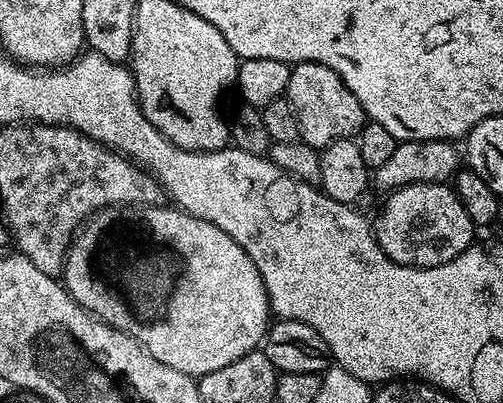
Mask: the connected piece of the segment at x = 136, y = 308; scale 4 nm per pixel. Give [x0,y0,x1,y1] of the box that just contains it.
[62,203,270,379]

